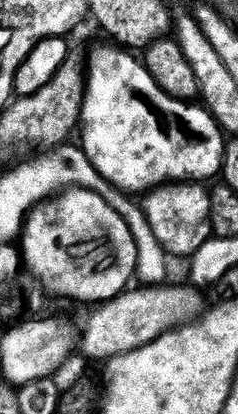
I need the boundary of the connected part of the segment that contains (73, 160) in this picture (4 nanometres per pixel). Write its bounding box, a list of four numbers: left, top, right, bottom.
[36,143,168,285]

